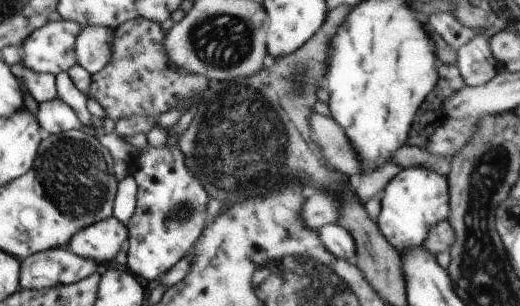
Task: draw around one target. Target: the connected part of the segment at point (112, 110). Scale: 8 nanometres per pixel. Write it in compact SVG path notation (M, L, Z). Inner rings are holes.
M144 17L126 21L123 25L116 27L112 41L112 56L109 63L92 74L91 85L89 88L89 98L95 98L106 111L105 117L110 117L117 122L121 117L131 115L142 115L146 113L150 116L157 116L174 107L187 108L195 104L194 95L209 89L205 76L197 75L179 69L171 63L164 48L166 32L161 29L157 22Z

